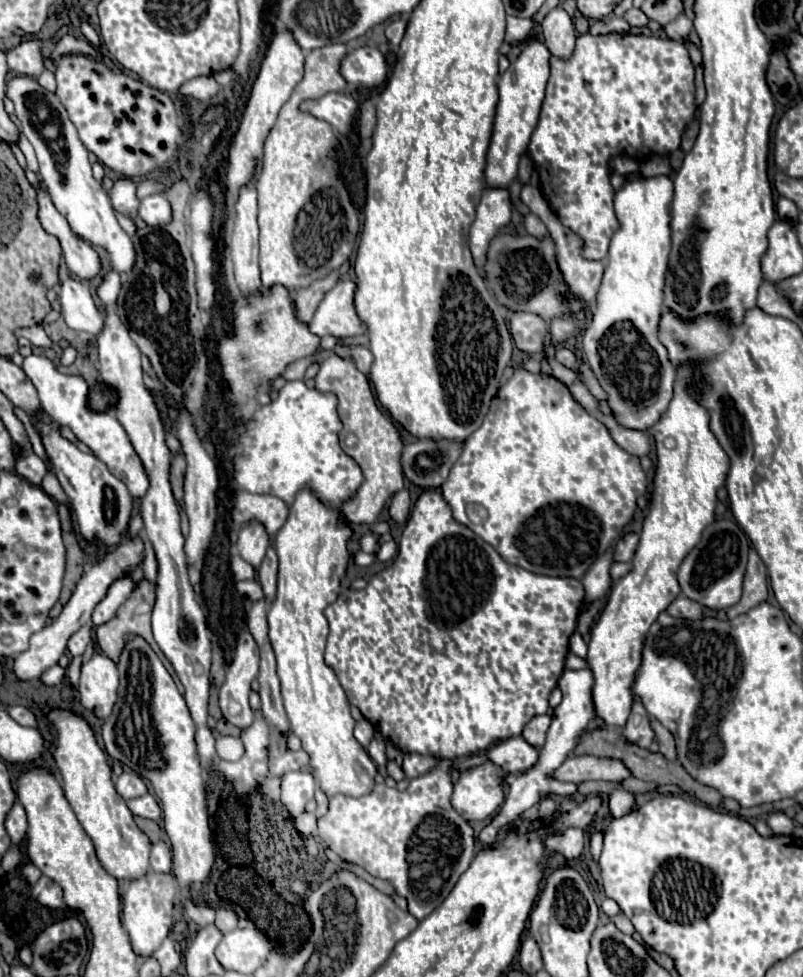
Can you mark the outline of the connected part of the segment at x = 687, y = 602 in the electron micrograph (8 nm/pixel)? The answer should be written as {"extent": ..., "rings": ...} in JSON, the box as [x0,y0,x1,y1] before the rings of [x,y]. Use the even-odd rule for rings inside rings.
{"extent":[666,595,702,619],"rings":[[[684,595],[676,597],[672,605],[666,609],[672,617],[682,617],[682,619],[702,619],[702,607],[694,603],[692,599],[686,599]]]}

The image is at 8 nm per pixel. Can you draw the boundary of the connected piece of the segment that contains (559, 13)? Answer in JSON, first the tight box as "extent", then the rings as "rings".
{"extent":[542,7,576,59],"rings":[[[556,7],[546,15],[542,21],[542,31],[550,53],[560,59],[570,59],[576,45],[576,29],[562,7]]]}

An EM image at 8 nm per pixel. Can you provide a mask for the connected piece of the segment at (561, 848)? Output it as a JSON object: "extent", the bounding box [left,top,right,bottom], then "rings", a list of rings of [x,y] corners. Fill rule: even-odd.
{"extent":[546,829,584,859],"rings":[[[568,829],[560,837],[550,837],[546,841],[546,847],[550,851],[562,853],[566,859],[576,859],[584,849],[584,831],[582,829]]]}

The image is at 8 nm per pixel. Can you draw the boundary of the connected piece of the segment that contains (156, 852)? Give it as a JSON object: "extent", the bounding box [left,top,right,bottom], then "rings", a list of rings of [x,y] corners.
{"extent":[150,841,172,873],"rings":[[[158,841],[152,845],[152,853],[150,853],[150,867],[158,873],[168,873],[172,869],[172,855],[170,855],[170,847],[164,841]]]}

